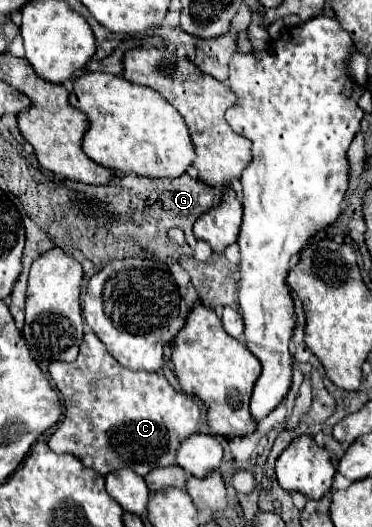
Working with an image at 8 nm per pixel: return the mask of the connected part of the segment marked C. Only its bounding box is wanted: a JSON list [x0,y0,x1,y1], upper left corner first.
[49,332,201,476]

